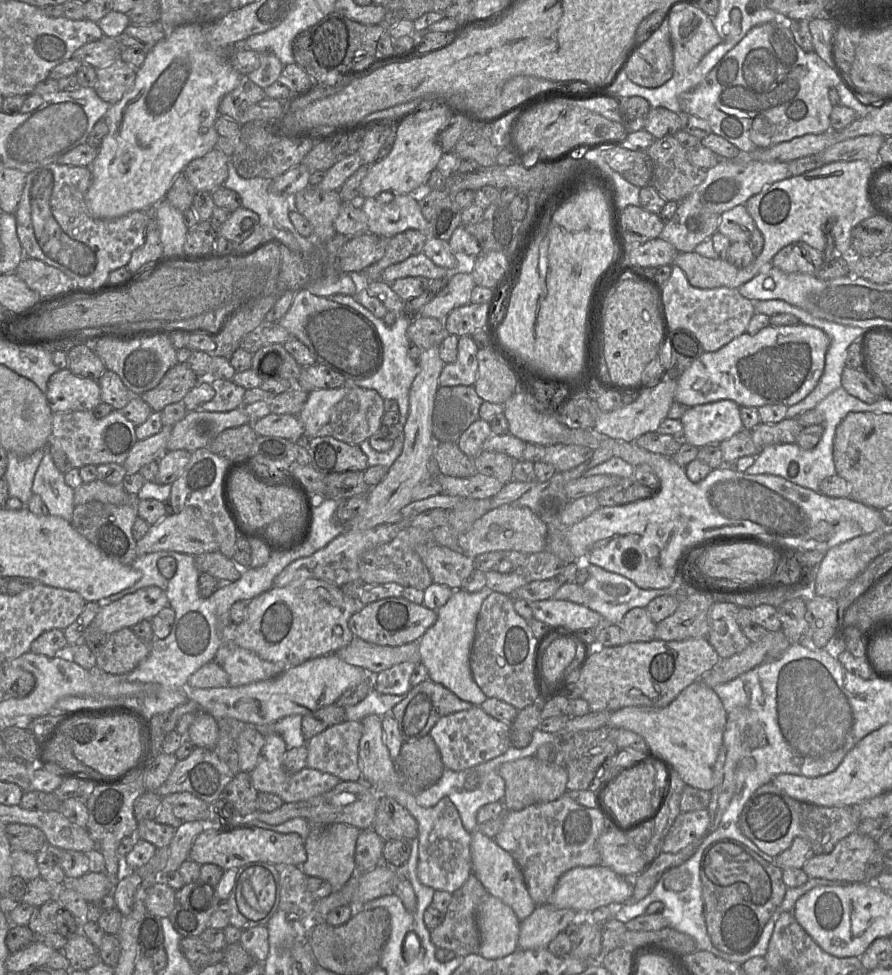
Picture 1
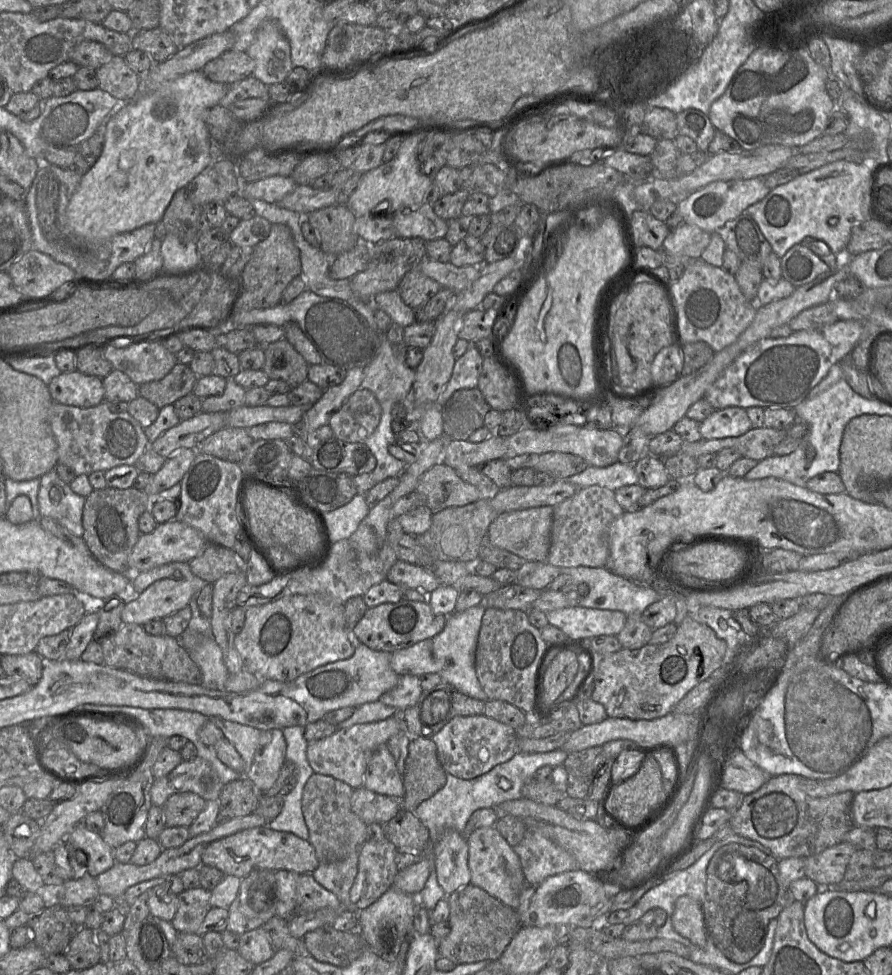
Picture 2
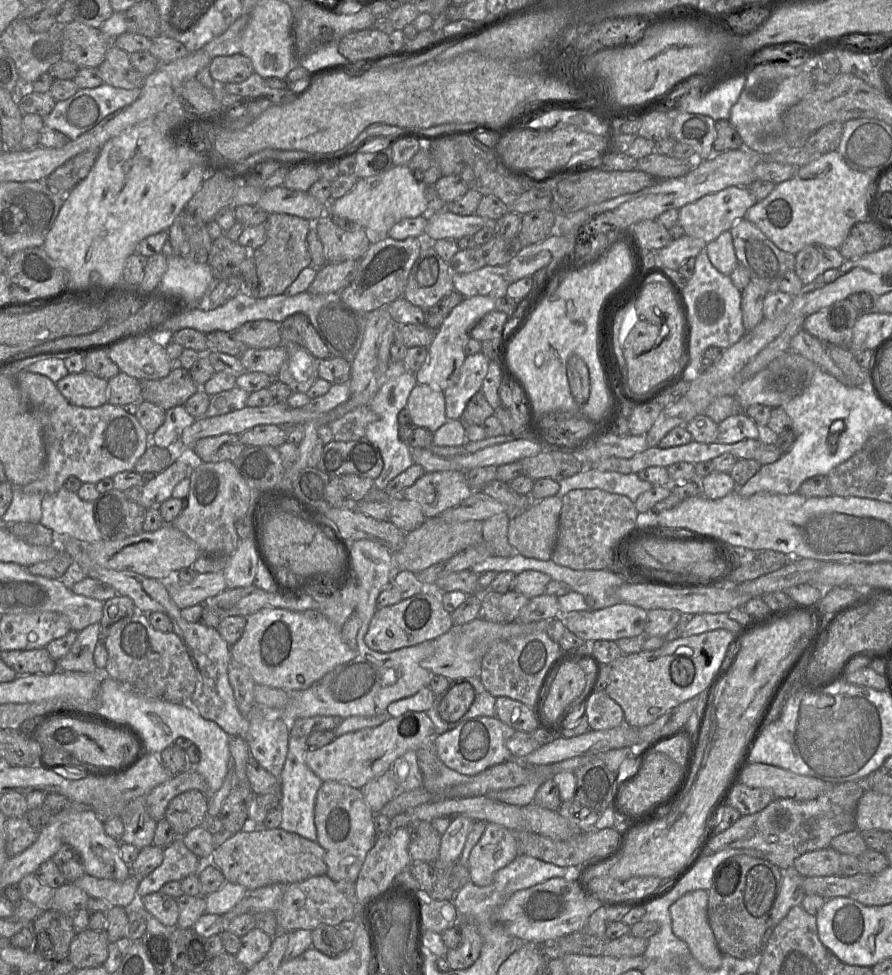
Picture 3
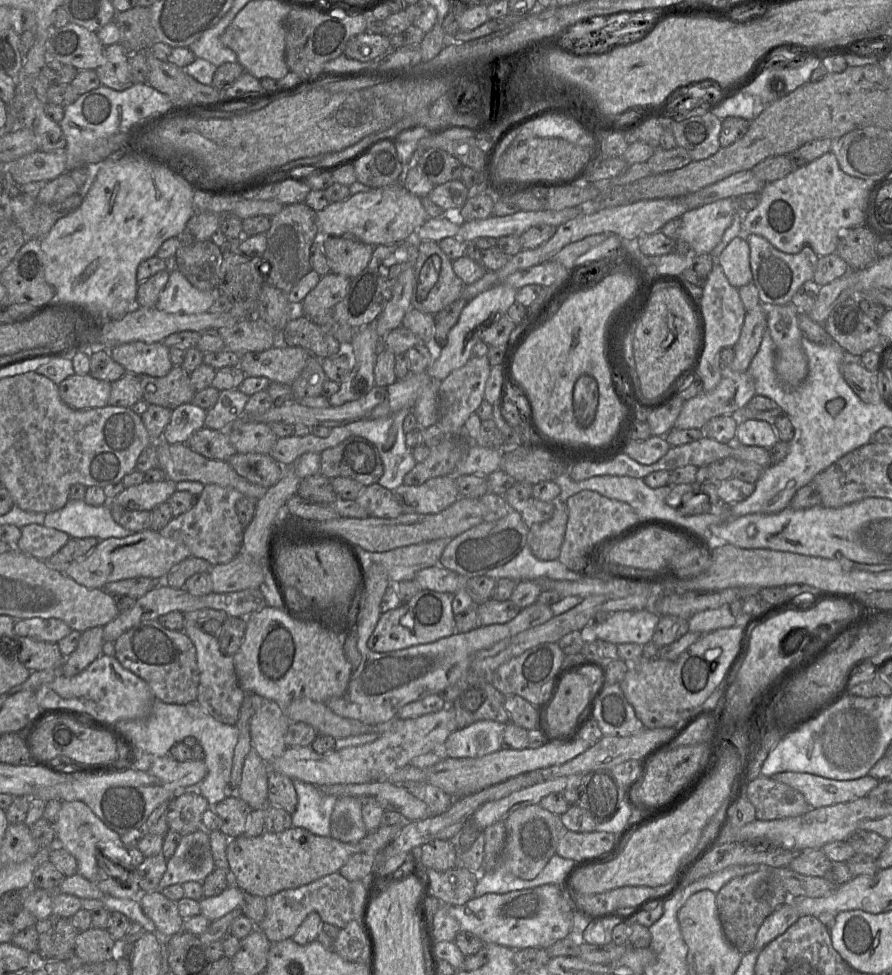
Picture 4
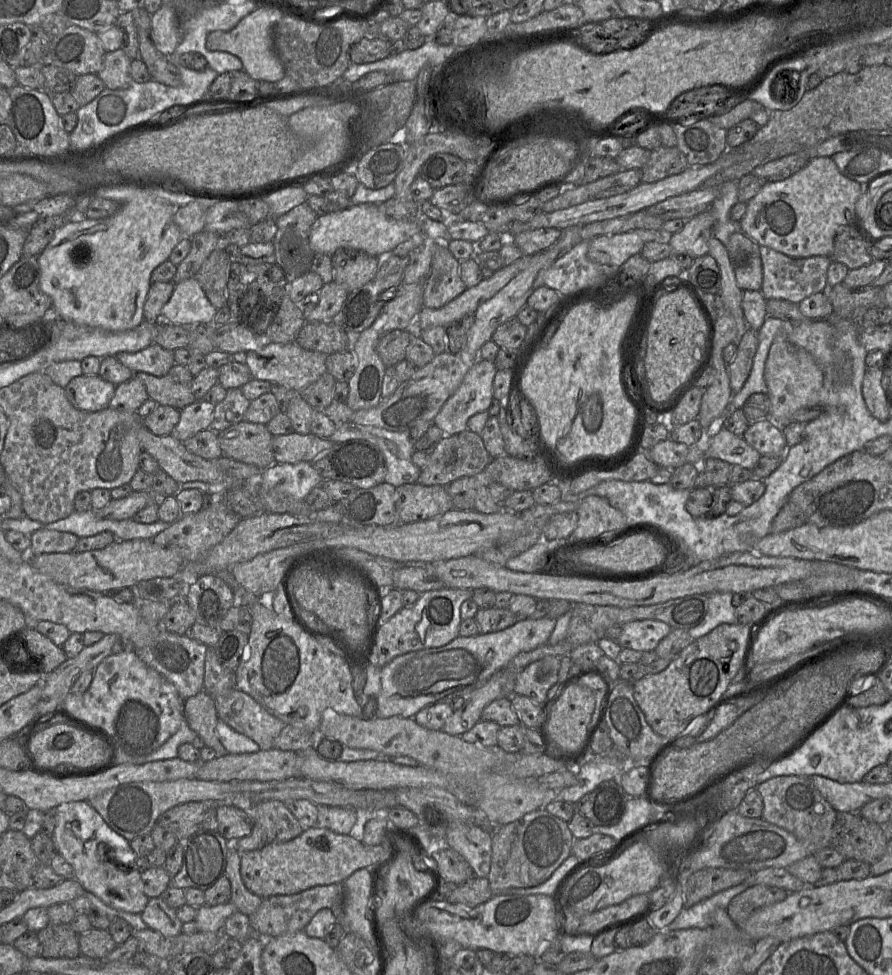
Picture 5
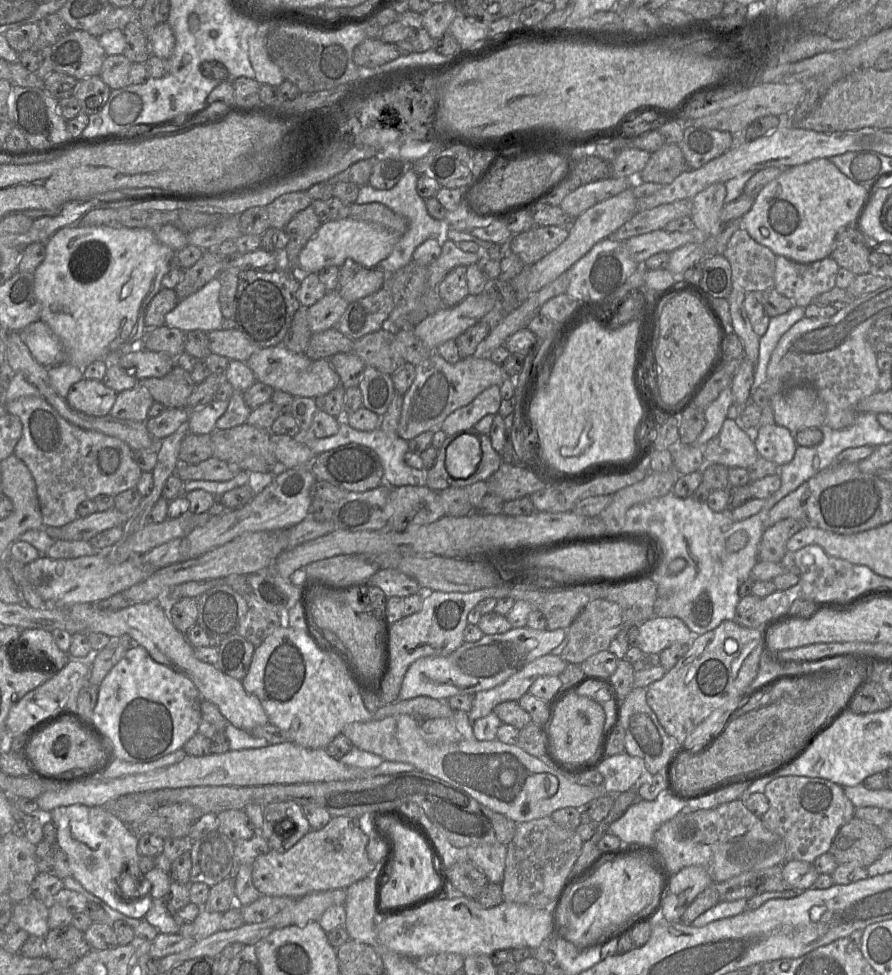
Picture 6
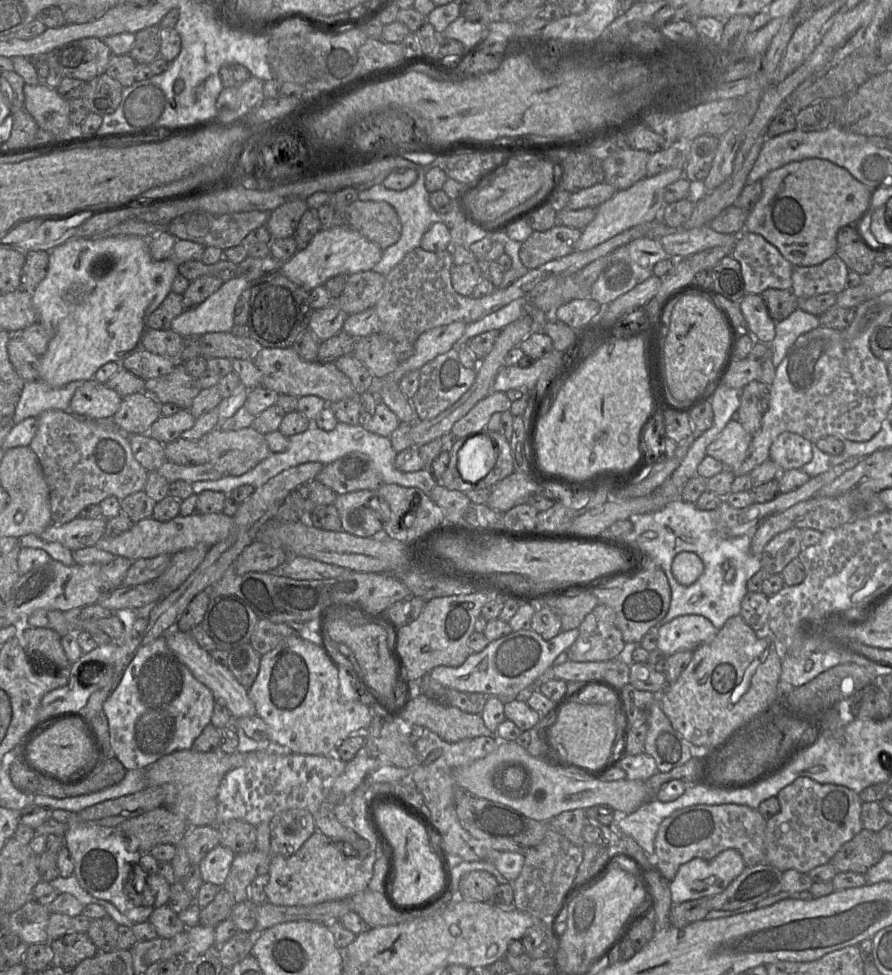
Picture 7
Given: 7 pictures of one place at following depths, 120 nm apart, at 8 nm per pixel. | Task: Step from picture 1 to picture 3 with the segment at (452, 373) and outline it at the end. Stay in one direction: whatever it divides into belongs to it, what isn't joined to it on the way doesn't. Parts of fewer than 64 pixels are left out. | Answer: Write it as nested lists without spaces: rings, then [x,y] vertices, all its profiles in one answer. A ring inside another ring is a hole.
[[[482,352],[465,358],[458,381],[444,390],[447,419],[460,420],[469,400],[481,390],[489,362]]]

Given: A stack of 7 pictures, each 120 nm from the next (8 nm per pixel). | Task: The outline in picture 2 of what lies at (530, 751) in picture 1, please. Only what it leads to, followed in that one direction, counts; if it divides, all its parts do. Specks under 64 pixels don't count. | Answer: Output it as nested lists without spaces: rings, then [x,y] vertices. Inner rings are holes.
[[[562,749],[545,753],[523,753],[517,751],[510,760],[496,765],[489,772],[473,779],[461,779],[446,773],[444,787],[429,799],[421,802],[413,813],[428,828],[431,844],[449,829],[463,833],[470,816],[476,810],[497,808],[505,801],[522,798],[522,786],[533,779],[539,768],[563,765],[567,755]]]

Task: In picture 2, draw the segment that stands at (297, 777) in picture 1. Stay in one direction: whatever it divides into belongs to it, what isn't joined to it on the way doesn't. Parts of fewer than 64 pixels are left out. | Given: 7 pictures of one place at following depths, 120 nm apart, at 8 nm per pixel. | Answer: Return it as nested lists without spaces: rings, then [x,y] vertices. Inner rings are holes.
[[[282,729],[261,730],[252,765],[245,777],[259,793],[265,793],[275,783],[286,762],[286,741]],[[314,773],[304,786],[302,812],[309,830],[308,841],[314,847],[320,863],[343,860],[353,853],[359,853],[361,847],[367,841],[367,825],[351,809],[353,791],[354,789],[345,782],[317,773]]]

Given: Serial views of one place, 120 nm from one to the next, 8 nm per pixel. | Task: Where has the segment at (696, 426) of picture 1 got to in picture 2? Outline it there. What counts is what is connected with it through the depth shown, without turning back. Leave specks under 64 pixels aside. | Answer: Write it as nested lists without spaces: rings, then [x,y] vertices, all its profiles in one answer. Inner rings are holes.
[[[730,406],[714,410],[705,420],[700,422],[702,439],[712,440],[726,437],[737,437],[752,429],[746,410]]]

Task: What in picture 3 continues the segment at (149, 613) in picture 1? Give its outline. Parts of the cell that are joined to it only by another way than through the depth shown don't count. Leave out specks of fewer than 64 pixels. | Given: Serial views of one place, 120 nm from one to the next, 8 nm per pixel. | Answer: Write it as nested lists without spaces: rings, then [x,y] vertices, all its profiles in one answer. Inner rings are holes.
[[[223,572],[198,574],[188,584],[178,584],[174,579],[168,581],[170,596],[176,605],[185,609],[203,604],[208,598],[214,597],[227,589]]]

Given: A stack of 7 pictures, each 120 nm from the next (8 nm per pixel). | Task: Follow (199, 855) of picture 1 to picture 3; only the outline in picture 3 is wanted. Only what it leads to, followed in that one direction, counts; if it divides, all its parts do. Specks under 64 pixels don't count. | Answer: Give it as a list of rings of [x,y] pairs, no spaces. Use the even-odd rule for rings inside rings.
[[[247,827],[233,834],[211,854],[209,862],[224,875],[226,882],[253,890],[273,884],[289,885],[327,873],[325,850],[316,842],[281,828]]]

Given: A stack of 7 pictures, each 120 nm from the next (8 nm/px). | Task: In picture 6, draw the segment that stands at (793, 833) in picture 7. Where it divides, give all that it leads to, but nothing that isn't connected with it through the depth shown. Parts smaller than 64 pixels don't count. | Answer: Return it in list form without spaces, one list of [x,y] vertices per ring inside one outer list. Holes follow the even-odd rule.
[[[778,777],[766,785],[764,794],[769,808],[761,819],[767,829],[783,839],[786,845],[785,862],[797,860],[812,863],[828,852],[835,835],[854,817],[856,809],[844,794],[842,786],[822,778]]]

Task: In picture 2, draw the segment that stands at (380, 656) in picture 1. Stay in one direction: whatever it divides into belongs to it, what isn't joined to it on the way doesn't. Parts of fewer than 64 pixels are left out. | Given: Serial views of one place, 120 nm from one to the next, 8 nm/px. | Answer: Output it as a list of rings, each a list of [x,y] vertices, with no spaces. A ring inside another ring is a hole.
[[[428,638],[404,649],[392,653],[391,667],[399,676],[411,674],[421,676],[438,673],[439,663],[432,655],[432,638]]]

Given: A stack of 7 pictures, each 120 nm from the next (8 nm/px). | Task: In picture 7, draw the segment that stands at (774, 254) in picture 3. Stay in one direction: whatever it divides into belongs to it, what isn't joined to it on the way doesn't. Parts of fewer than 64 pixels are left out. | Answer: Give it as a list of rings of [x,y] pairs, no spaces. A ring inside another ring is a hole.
[[[832,256],[815,266],[794,266],[791,292],[799,298],[842,292],[847,287],[849,268],[838,256]]]

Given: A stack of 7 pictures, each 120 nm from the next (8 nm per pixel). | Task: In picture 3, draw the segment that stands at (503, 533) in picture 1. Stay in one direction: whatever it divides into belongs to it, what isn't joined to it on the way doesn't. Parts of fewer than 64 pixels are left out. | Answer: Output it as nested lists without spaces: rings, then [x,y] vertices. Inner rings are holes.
[[[550,496],[511,516],[507,537],[517,553],[537,560],[551,559],[561,507],[561,498]]]

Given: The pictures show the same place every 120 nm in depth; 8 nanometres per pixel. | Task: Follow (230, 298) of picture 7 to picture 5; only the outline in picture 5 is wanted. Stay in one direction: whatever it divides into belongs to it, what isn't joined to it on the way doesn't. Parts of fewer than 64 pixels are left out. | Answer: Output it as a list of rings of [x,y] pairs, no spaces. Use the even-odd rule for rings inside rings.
[[[189,278],[175,285],[171,298],[162,308],[161,321],[184,327],[212,325],[216,312],[199,282]]]

